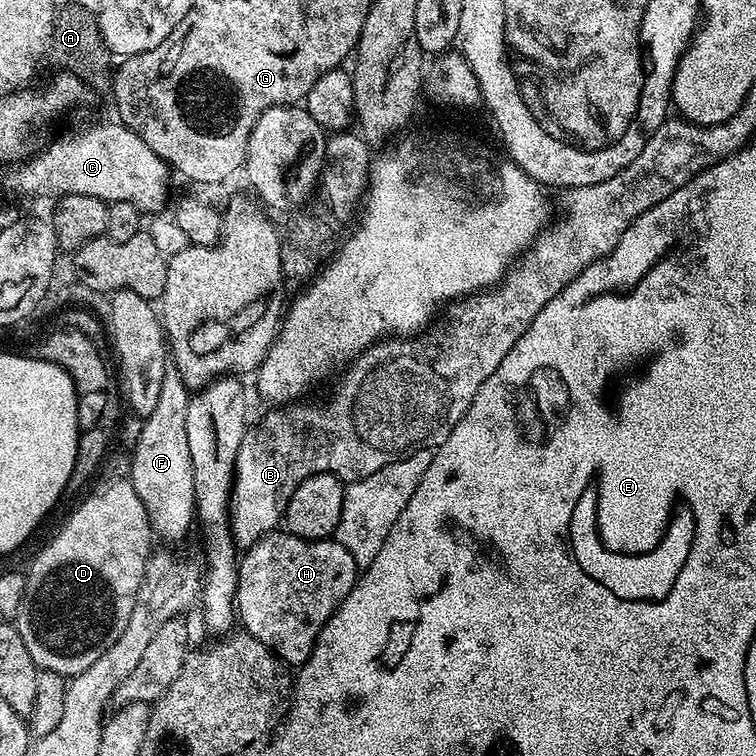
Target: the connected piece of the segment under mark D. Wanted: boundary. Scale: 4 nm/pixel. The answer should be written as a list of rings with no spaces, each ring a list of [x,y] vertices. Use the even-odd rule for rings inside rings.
[[[127,479],[98,489],[93,496],[86,497],[69,514],[68,521],[57,530],[56,537],[33,558],[32,569],[27,569],[24,603],[20,605],[20,610],[14,617],[16,629],[20,632],[22,642],[26,642],[26,646],[30,650],[30,658],[35,662],[37,669],[53,669],[69,677],[77,676],[82,674],[82,670],[94,666],[94,662],[98,662],[98,658],[102,658],[102,654],[106,649],[114,646],[114,642],[118,642],[118,638],[126,630],[126,626],[130,622],[130,614],[135,606],[135,596],[138,594],[139,584],[143,580],[150,553],[154,548],[152,547],[152,540],[154,541],[154,533],[148,521],[146,506],[142,506],[142,498],[138,498],[138,494],[133,490],[131,483]]]

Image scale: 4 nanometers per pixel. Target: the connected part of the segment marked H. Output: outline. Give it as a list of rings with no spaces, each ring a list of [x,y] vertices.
[[[273,530],[261,535],[239,557],[234,597],[239,623],[243,631],[258,638],[258,642],[262,642],[271,652],[276,653],[285,665],[302,665],[312,653],[324,624],[332,617],[334,609],[340,605],[340,601],[356,584],[357,579],[357,562],[350,550],[346,550],[346,546],[342,546],[339,540],[307,540],[305,536],[296,536],[287,530]]]

